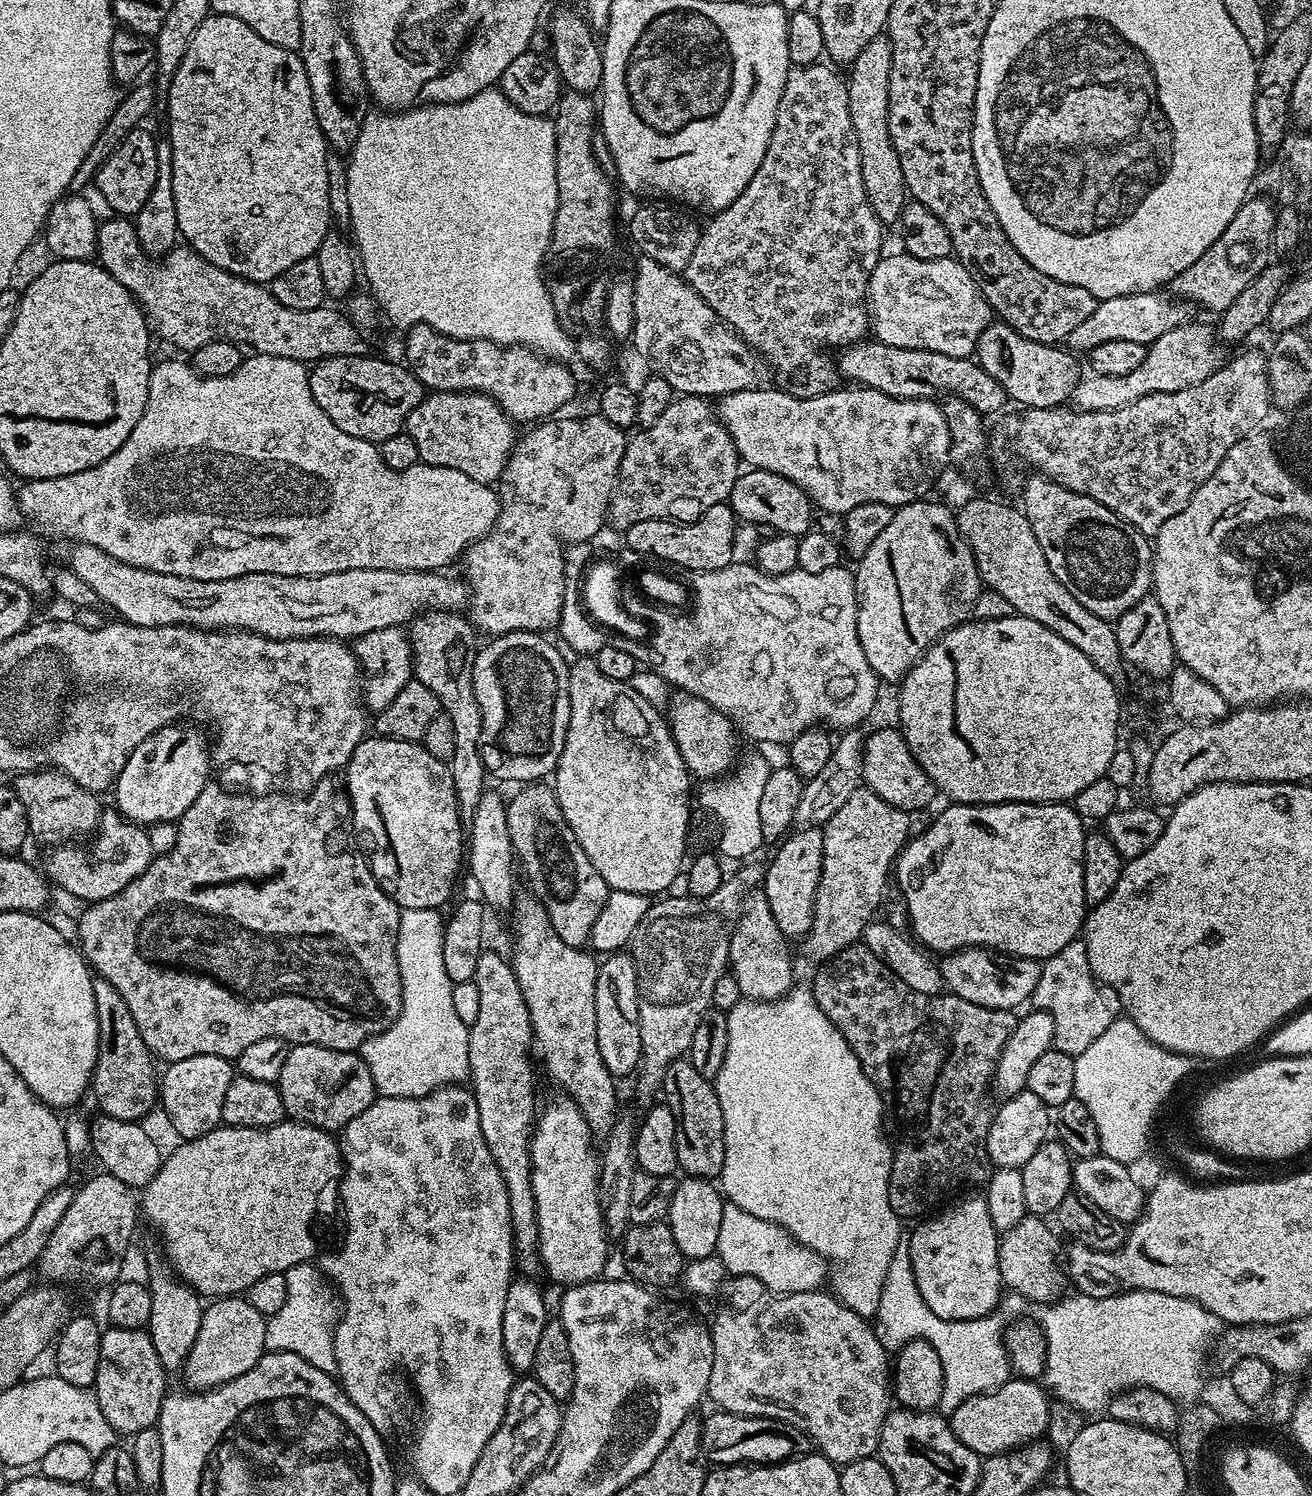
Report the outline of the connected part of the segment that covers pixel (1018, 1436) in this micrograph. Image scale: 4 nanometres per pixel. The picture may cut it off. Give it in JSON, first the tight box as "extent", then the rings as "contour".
{"extent":[950,1382,1050,1458],"contour":[[[1009,1382],[992,1392],[983,1392],[958,1406],[950,1413],[954,1434],[966,1446],[974,1448],[982,1458],[997,1456],[999,1452],[1010,1452],[1041,1439],[1048,1430],[1050,1396],[1040,1392],[1036,1382]]]}

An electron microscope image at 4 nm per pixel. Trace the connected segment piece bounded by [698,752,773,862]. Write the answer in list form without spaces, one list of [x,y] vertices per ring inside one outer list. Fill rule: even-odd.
[[[758,753],[741,755],[732,771],[703,785],[700,792],[699,807],[718,814],[722,826],[718,852],[721,857],[729,856],[732,860],[747,861],[760,847],[766,844],[762,834],[762,822],[758,819],[758,805],[762,799],[762,790],[766,787],[766,778],[770,778],[773,765]]]

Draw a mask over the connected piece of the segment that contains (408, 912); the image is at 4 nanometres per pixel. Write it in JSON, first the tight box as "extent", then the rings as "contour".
{"extent":[358,908,469,1098],"contour":[[[405,908],[400,913],[396,957],[402,982],[402,1010],[386,1031],[371,1036],[358,1049],[360,1057],[370,1070],[370,1078],[374,1078],[374,1086],[380,1096],[422,1098],[440,1088],[456,1086],[469,1079],[469,1025],[464,1024],[462,1018],[458,1018],[457,1012],[454,1011],[453,982],[450,974],[446,974],[446,965],[442,959],[445,917],[440,915],[435,908]]]}

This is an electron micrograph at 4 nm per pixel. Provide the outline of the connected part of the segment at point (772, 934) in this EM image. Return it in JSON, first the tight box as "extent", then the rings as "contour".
{"extent":[728,890,792,1000],"contour":[[[752,890],[744,897],[744,906],[734,934],[730,938],[728,968],[740,987],[741,997],[749,1000],[777,1000],[785,992],[791,992],[792,960],[788,957],[789,941],[778,930],[774,914],[770,914],[770,902],[763,891]]]}

